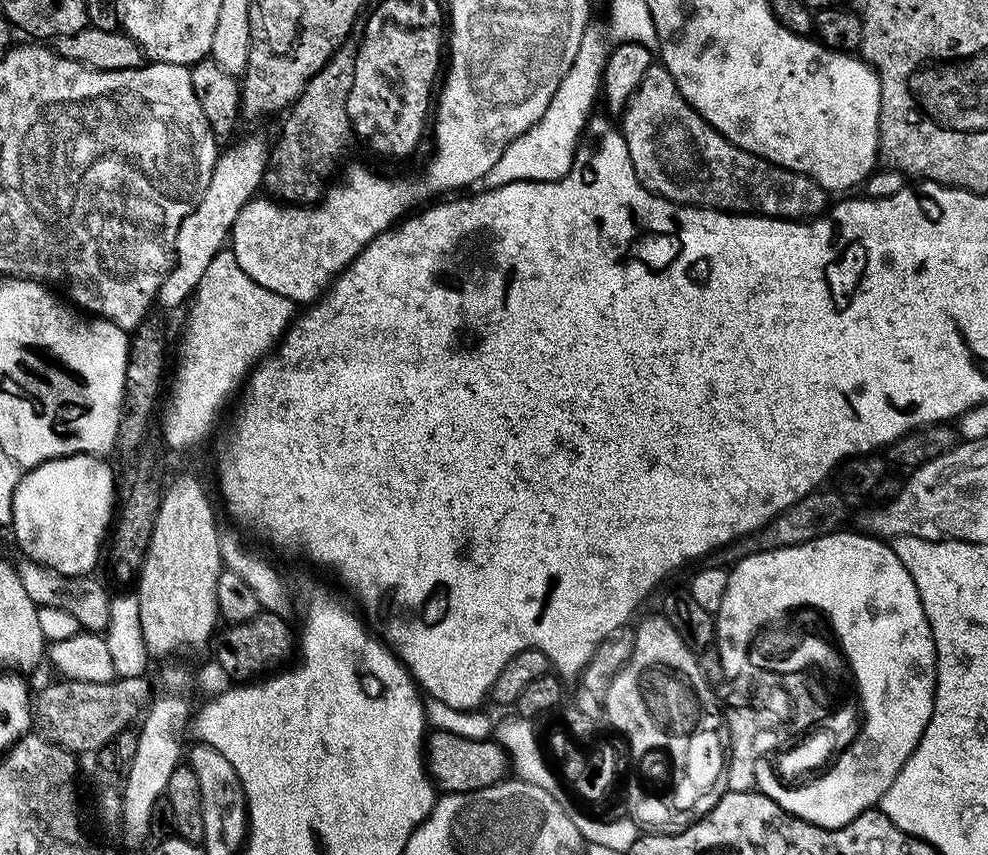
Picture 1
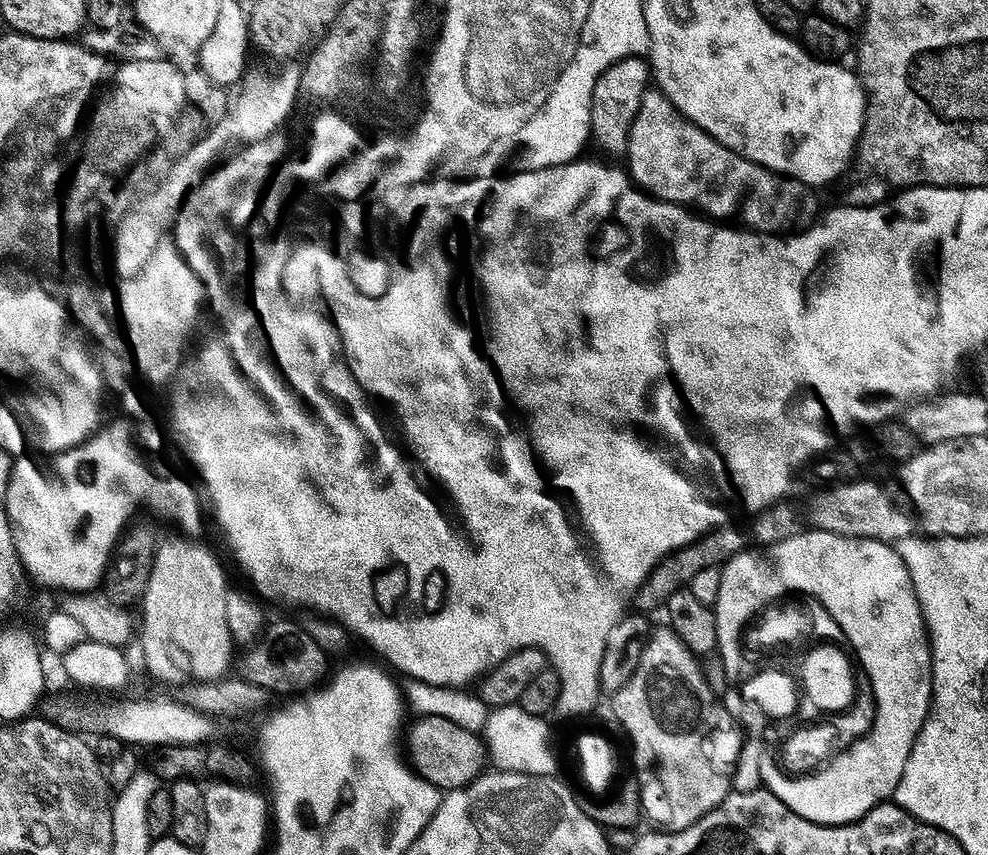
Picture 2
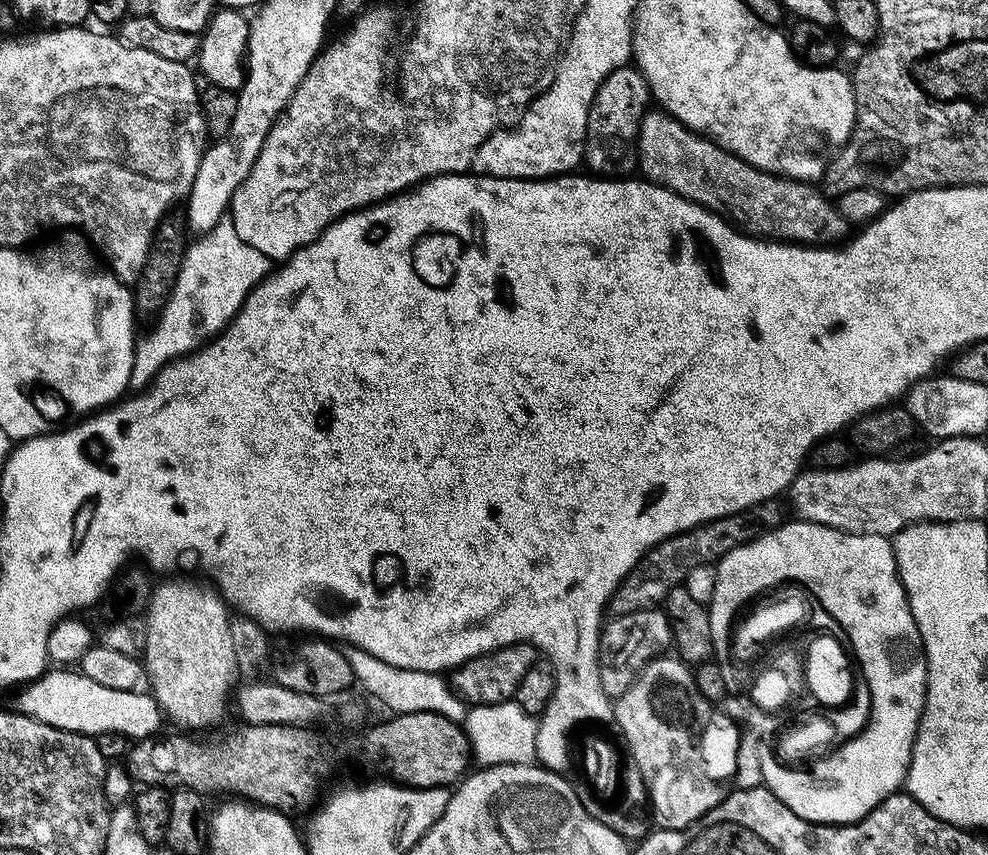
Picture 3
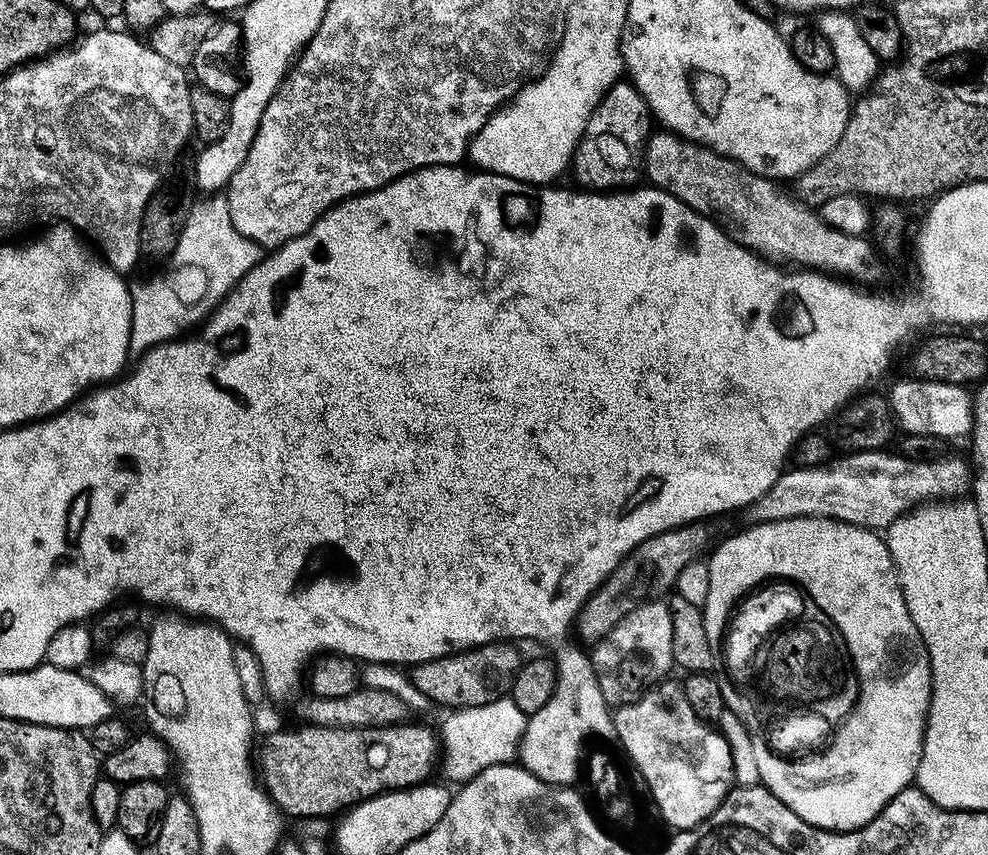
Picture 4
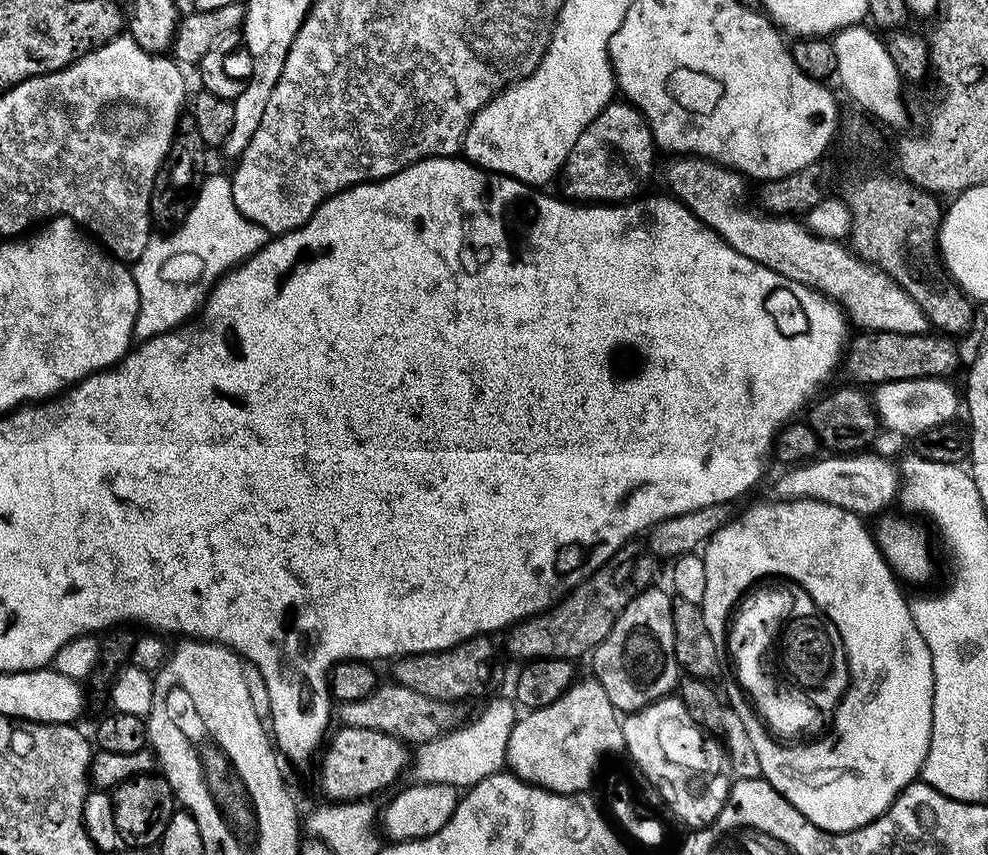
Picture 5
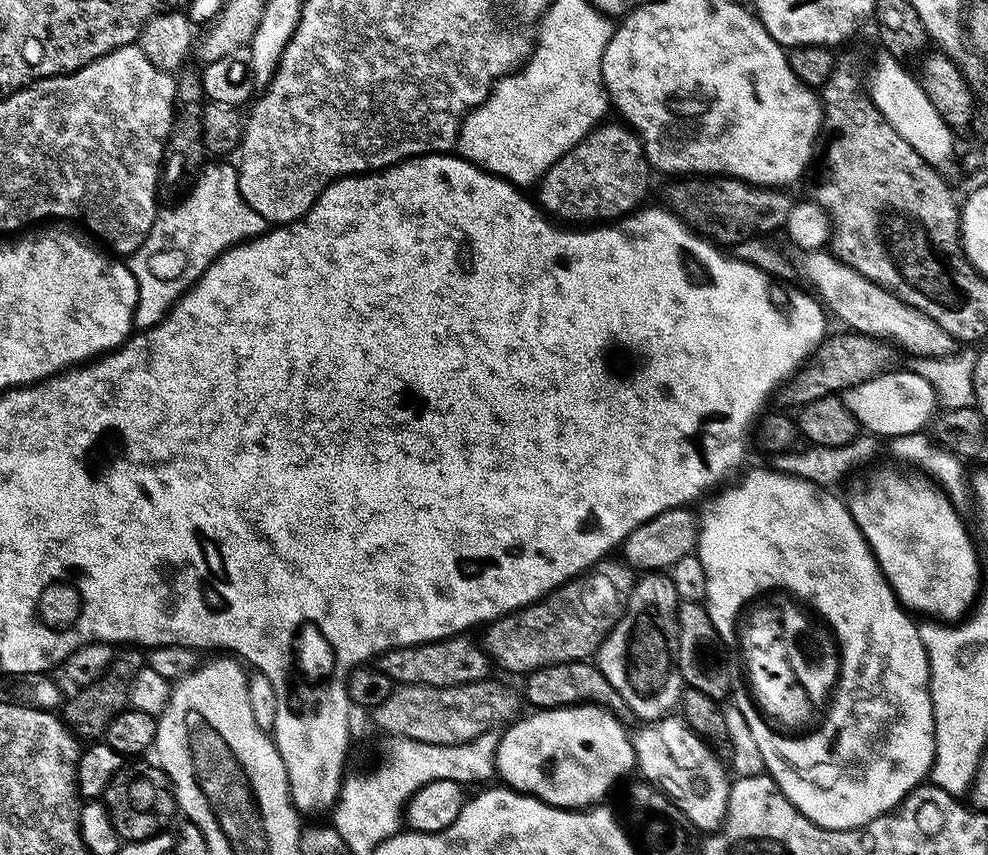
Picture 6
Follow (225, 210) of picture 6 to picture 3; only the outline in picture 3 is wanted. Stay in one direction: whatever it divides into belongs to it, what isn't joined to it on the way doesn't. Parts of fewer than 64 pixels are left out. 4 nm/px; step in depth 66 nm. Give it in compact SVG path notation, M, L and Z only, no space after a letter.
M230 218L219 220L208 232L197 235L196 241L189 243L184 250L184 257L180 263L180 269L172 286L172 293L164 307L160 309L155 317L152 329L141 335L136 342L136 357L132 367L131 387L136 390L143 390L152 383L156 377L172 360L179 360L187 356L189 352L195 352L213 336L219 336L232 319L236 312L244 305L245 298L250 295L253 288L273 271L273 261L268 259L262 250L254 250L254 246L246 246L242 238L238 238L238 230L234 230L234 222Z

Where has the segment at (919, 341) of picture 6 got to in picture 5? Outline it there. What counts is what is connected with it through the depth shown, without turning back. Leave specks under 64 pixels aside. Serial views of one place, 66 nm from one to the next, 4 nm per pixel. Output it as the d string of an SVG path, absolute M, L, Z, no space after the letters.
M677 155L669 160L672 161L664 172L665 178L668 179L667 191L685 208L695 212L696 219L718 233L734 250L738 250L738 254L746 254L746 258L782 274L793 284L804 284L813 292L827 296L844 309L847 319L855 327L857 324L857 329L869 332L893 332L907 336L929 331L928 316L922 310L922 306L918 306L918 302L914 302L914 298L910 298L910 294L906 294L906 290L902 290L902 286L898 286L898 282L894 282L894 278L887 276L881 268L875 268L867 260L860 259L847 243L815 236L809 230L807 223L799 219L790 216L773 216L755 207L752 209L739 204L739 200L744 196L744 183L746 183L741 173L722 164L715 164L713 160L704 160L700 156Z

